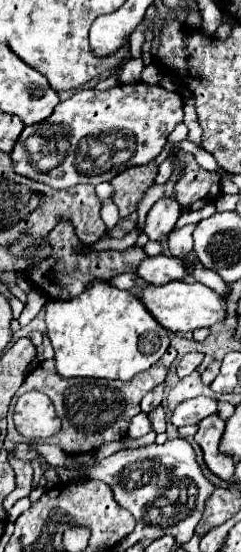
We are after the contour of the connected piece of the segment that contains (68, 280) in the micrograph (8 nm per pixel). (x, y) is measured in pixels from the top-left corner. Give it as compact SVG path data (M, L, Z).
M68 221L56 223L56 227L50 231L48 239L52 245L52 257L30 267L26 271L26 275L34 285L38 285L46 293L48 299L54 299L54 301L72 299L72 297L80 295L92 279L108 281L120 273L134 273L136 267L140 265L140 261L146 259L146 253L142 247L130 247L126 251L96 251L96 253L88 253L88 255L76 255L76 247L80 245L80 241L76 237L72 223L68 223Z

